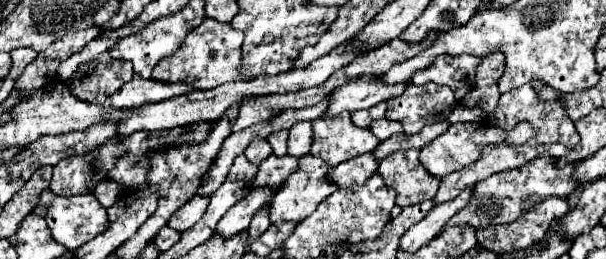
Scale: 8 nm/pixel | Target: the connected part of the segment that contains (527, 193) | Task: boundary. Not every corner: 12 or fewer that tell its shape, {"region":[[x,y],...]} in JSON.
{"region":[[551,157],[475,185],[443,229],[509,225],[581,185]]}

